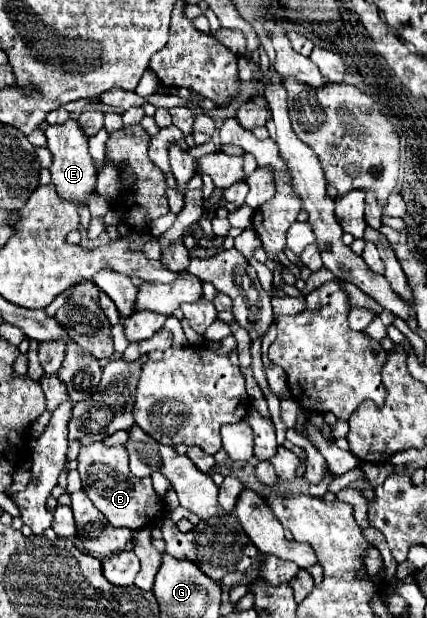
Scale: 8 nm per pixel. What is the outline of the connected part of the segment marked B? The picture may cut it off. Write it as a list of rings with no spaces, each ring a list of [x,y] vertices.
[[[98,441],[88,447],[82,447],[78,455],[78,473],[82,479],[84,493],[114,527],[126,527],[130,531],[136,531],[138,527],[150,527],[150,523],[154,525],[164,515],[166,507],[162,497],[156,495],[152,479],[134,479],[130,475],[128,453],[122,445],[106,447],[102,441]]]

